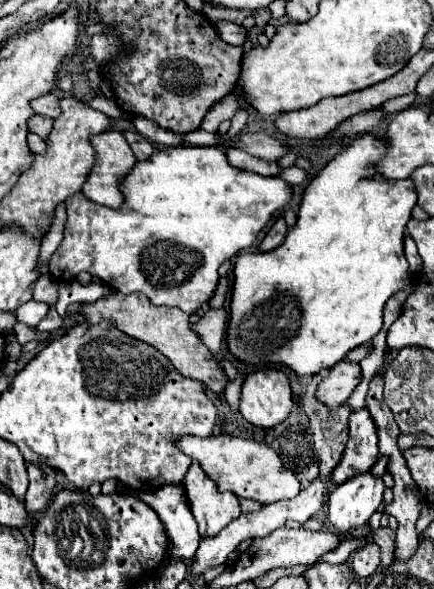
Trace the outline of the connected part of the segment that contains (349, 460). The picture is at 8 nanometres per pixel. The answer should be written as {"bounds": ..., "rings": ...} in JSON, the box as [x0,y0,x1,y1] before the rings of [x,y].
{"bounds":[331,406,379,484],"rings":[[[363,406],[361,410],[353,410],[349,416],[347,448],[343,460],[331,474],[331,480],[335,484],[343,484],[355,474],[367,472],[379,458],[377,442],[379,438],[375,432],[375,420],[371,420],[371,412],[367,412],[367,406]]]}

